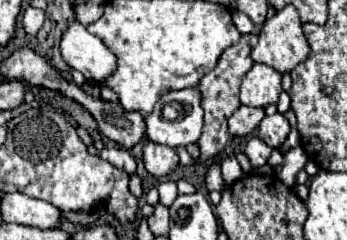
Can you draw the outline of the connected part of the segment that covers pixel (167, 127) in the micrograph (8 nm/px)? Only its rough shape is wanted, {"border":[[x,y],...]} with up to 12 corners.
{"border":[[169,91],[145,117],[147,139],[173,149],[203,129],[201,93]]}

